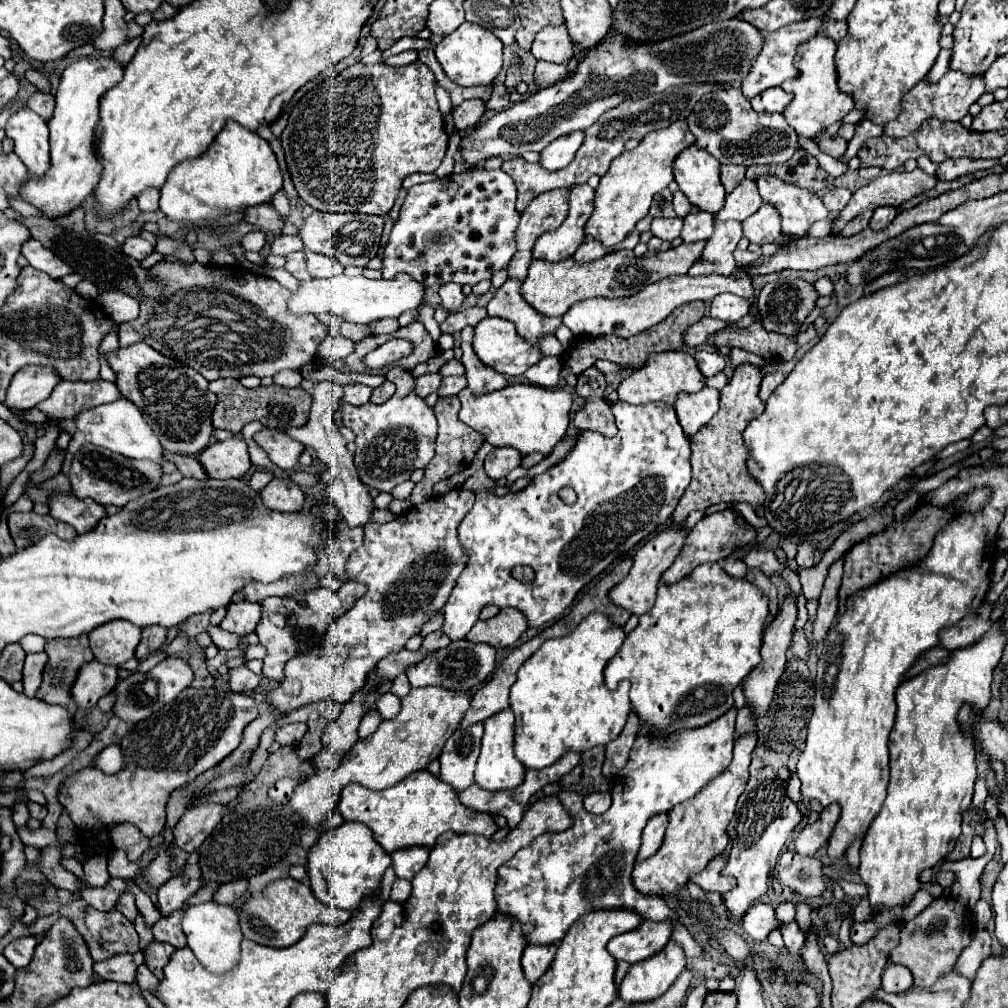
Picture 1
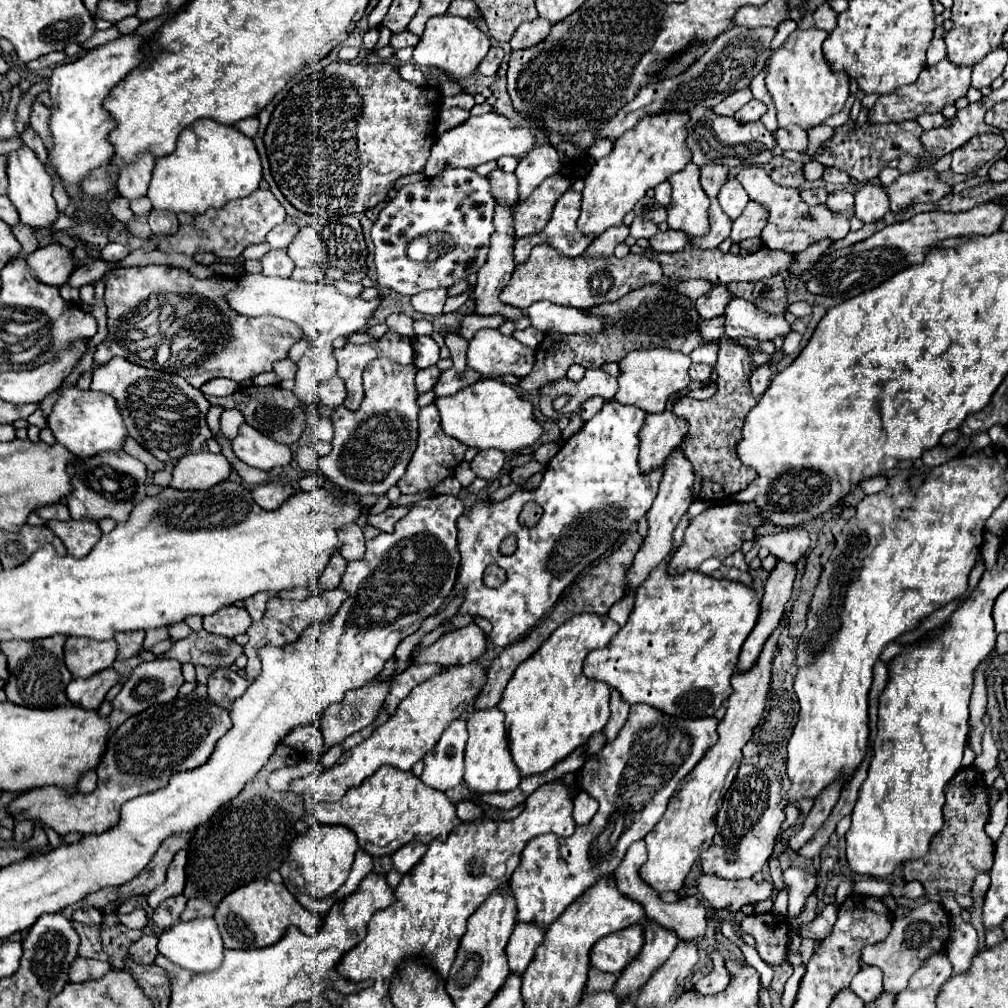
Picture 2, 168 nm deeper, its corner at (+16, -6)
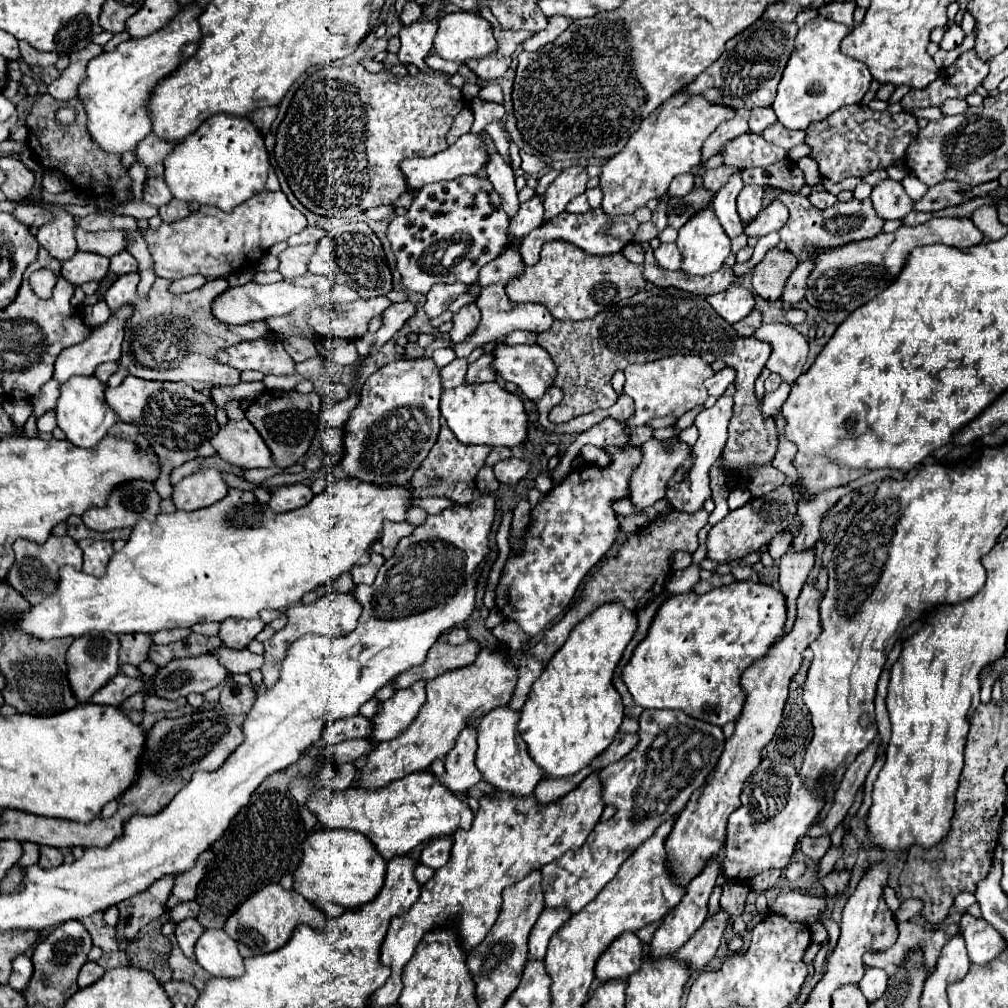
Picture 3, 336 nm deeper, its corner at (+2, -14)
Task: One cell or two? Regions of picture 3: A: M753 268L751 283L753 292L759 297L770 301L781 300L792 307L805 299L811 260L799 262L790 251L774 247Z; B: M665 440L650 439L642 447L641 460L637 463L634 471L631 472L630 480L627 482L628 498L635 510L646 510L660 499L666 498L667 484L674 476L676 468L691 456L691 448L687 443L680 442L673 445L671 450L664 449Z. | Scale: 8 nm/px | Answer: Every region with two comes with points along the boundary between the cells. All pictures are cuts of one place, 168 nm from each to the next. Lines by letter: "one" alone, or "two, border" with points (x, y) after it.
A: two, border (799, 262), (783, 284), (780, 299)
B: one

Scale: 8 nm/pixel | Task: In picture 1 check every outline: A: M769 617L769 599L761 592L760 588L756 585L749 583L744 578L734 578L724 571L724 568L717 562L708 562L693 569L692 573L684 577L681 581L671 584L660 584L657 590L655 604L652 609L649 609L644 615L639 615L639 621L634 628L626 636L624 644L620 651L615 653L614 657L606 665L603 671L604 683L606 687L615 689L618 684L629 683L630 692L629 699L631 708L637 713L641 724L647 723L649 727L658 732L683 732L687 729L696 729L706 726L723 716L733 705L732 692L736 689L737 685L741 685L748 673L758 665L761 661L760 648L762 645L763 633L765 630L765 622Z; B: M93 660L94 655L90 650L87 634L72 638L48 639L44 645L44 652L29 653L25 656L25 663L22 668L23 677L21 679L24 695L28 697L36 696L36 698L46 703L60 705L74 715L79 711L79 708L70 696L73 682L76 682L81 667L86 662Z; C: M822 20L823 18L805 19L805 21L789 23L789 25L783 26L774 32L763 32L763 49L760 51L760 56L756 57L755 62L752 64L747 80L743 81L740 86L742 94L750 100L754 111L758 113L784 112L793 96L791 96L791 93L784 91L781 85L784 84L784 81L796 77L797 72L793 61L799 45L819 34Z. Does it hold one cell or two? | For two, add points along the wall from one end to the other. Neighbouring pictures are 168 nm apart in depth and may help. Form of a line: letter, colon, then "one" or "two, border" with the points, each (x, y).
A: one
B: two, border (45, 652), (46, 661), (41, 673), (41, 682), (35, 691), (36, 695)
C: two, border (780, 86), (772, 86), (750, 100)

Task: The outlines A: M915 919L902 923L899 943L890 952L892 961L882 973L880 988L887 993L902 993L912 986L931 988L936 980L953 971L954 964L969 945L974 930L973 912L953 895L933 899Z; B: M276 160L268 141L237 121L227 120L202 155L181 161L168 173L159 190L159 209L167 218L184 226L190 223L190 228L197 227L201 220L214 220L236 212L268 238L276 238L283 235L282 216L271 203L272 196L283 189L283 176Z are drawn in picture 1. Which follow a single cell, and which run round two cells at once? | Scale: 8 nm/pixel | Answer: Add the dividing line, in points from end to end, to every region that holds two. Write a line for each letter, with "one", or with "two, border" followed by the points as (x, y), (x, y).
A: two, border (892, 962), (903, 964), (908, 969), (911, 973), (913, 985)
B: two, border (270, 202), (252, 204), (241, 214)

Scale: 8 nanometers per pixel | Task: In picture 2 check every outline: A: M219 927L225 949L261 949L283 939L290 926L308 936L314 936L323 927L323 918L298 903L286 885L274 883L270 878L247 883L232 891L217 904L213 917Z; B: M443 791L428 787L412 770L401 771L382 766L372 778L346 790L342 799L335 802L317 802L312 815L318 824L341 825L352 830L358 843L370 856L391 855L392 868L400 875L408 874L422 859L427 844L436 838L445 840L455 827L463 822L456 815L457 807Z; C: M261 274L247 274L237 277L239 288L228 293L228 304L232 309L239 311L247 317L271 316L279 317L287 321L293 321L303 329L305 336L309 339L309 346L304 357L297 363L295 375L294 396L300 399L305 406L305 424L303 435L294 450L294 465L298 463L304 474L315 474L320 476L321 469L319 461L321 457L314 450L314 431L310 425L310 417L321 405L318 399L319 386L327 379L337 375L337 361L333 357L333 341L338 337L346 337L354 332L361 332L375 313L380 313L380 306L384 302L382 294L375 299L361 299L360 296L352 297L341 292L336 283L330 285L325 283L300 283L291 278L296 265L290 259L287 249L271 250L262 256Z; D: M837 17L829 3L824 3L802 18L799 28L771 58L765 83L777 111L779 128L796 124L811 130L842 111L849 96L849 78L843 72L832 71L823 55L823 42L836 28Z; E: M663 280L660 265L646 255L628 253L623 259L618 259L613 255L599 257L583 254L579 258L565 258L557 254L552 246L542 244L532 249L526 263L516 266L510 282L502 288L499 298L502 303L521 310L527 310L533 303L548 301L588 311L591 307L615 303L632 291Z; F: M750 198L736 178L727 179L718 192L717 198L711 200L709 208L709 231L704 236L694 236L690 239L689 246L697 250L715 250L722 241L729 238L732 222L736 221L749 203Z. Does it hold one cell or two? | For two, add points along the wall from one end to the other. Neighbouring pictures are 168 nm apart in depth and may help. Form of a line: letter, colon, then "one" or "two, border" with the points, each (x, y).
A: one
B: two, border (425, 845), (418, 841), (411, 841), (391, 855)
C: two, border (261, 274), (276, 276), (290, 278)
D: two, border (799, 28), (815, 27), (828, 33)
E: one
F: two, border (717, 198), (716, 201), (720, 209), (732, 221)

